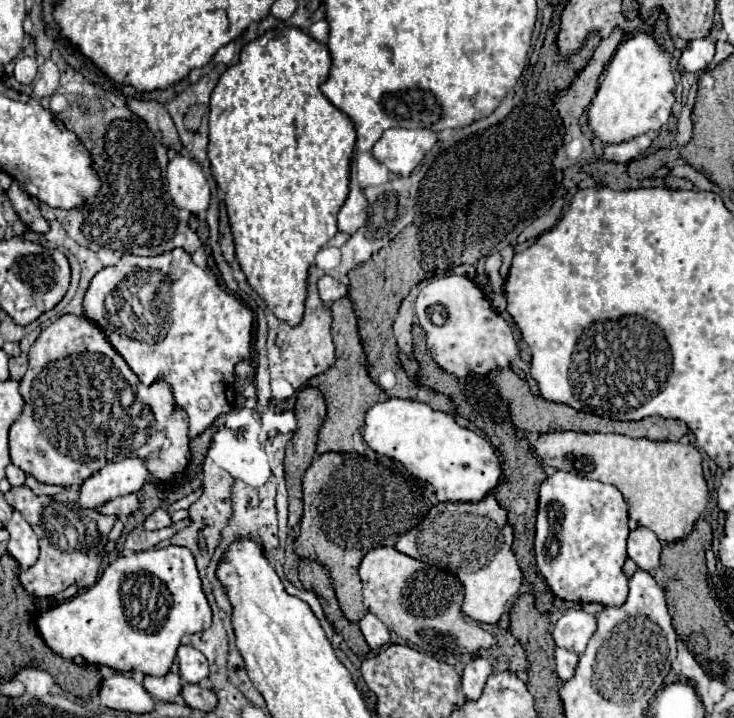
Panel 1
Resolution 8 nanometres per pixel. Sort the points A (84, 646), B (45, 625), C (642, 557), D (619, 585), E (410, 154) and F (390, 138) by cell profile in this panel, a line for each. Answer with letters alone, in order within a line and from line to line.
A B
C
D
E F

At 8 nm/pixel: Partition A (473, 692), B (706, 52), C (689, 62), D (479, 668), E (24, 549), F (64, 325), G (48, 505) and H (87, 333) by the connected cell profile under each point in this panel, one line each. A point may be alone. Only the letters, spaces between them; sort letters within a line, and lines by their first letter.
A D
B C
E
F H
G

